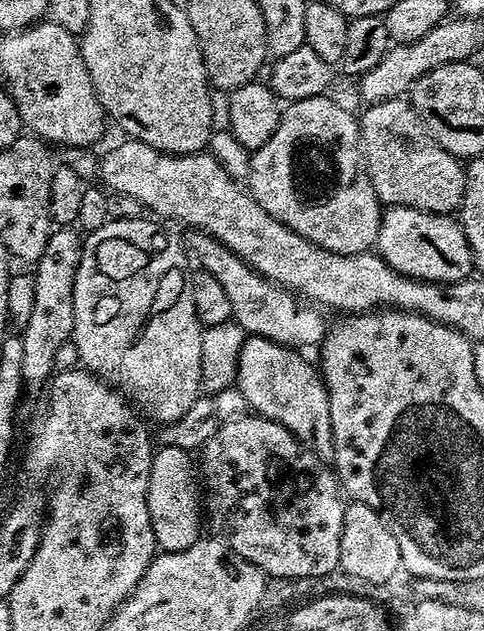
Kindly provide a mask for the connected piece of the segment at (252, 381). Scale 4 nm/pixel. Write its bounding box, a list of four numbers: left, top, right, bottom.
[236,336,337,459]

